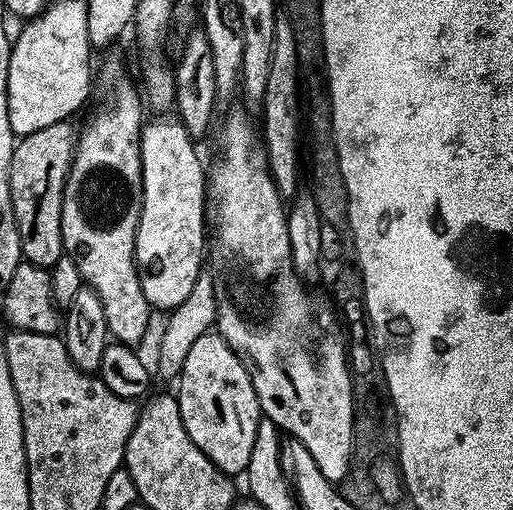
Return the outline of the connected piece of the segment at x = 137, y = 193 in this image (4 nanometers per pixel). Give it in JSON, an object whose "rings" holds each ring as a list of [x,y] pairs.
{"rings":[[[110,61],[102,69],[102,85],[106,88],[106,98],[102,101],[102,106],[94,113],[94,118],[86,125],[86,130],[81,130],[80,136],[76,141],[74,158],[70,164],[70,171],[66,176],[66,186],[64,187],[64,195],[62,196],[62,211],[60,215],[60,225],[62,227],[62,248],[76,263],[76,267],[80,267],[80,275],[83,282],[90,285],[96,291],[96,295],[100,295],[100,303],[104,303],[104,319],[108,319],[108,327],[110,328],[111,338],[115,342],[131,347],[137,346],[138,340],[146,333],[146,328],[150,325],[150,313],[152,307],[148,303],[148,299],[144,299],[144,295],[140,291],[140,279],[138,278],[138,265],[134,261],[134,240],[136,239],[136,231],[138,230],[138,220],[142,214],[142,156],[140,155],[140,143],[142,142],[142,127],[144,124],[144,116],[142,117],[142,109],[144,110],[144,101],[140,96],[139,90],[122,74],[122,65],[118,61]]]}

